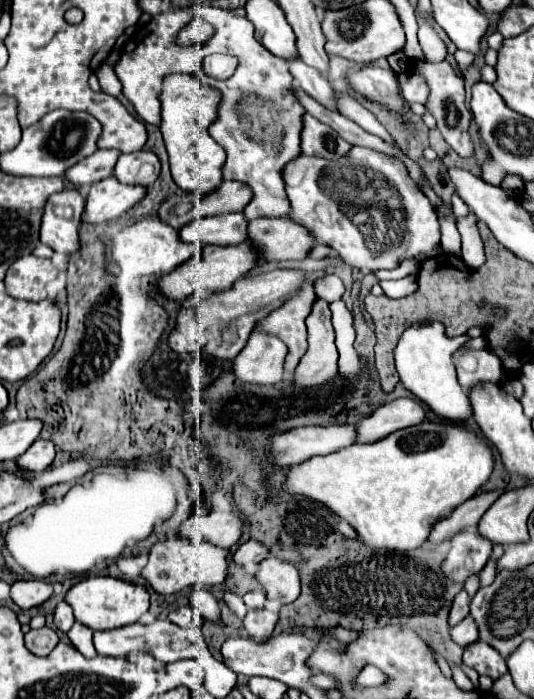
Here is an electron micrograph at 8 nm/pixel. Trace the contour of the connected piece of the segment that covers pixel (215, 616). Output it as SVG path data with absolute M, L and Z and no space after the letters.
M193 587L193 591L189 593L189 603L197 615L207 617L213 623L219 621L219 615L221 615L219 601L207 587Z

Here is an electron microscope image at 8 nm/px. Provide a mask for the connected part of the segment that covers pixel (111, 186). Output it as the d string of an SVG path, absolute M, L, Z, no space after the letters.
M107 177L91 185L87 195L87 221L105 223L117 219L147 195L147 187L123 185L115 177Z

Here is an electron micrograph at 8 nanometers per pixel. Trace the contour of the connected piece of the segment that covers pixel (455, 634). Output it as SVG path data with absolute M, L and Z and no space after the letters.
M471 617L463 619L461 623L457 623L455 627L451 627L451 637L457 645L461 647L467 647L471 643L475 643L479 639L479 633L477 633L477 627L475 627L475 621Z

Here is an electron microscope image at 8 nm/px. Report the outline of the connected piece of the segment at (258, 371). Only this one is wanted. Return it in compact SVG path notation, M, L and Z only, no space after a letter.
M255 329L243 351L235 357L233 369L237 379L245 383L273 385L283 379L285 355L287 345L279 337Z

